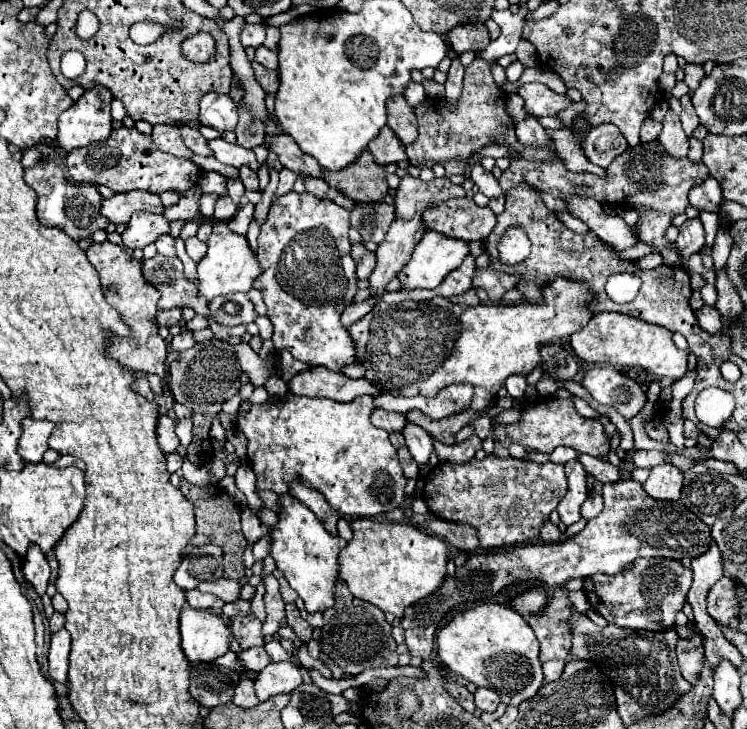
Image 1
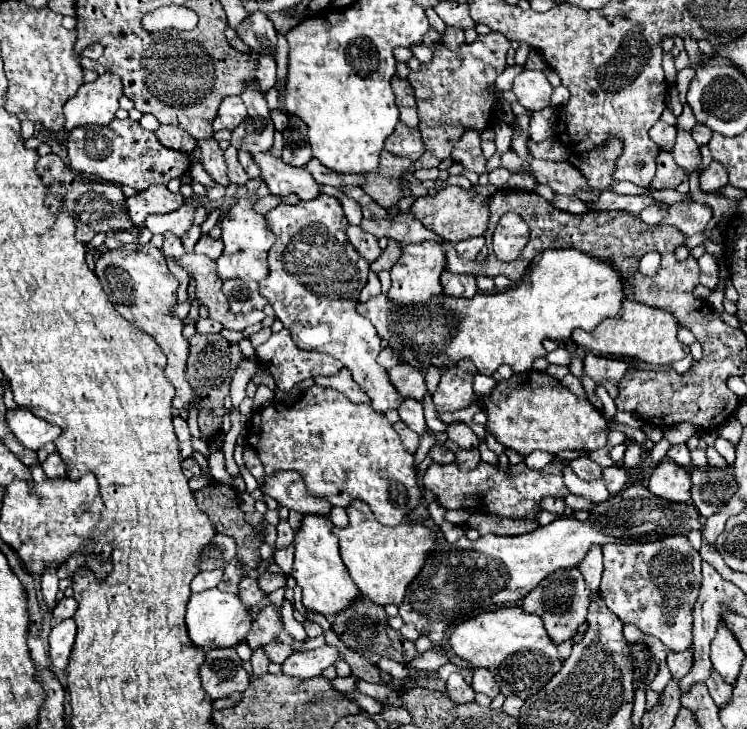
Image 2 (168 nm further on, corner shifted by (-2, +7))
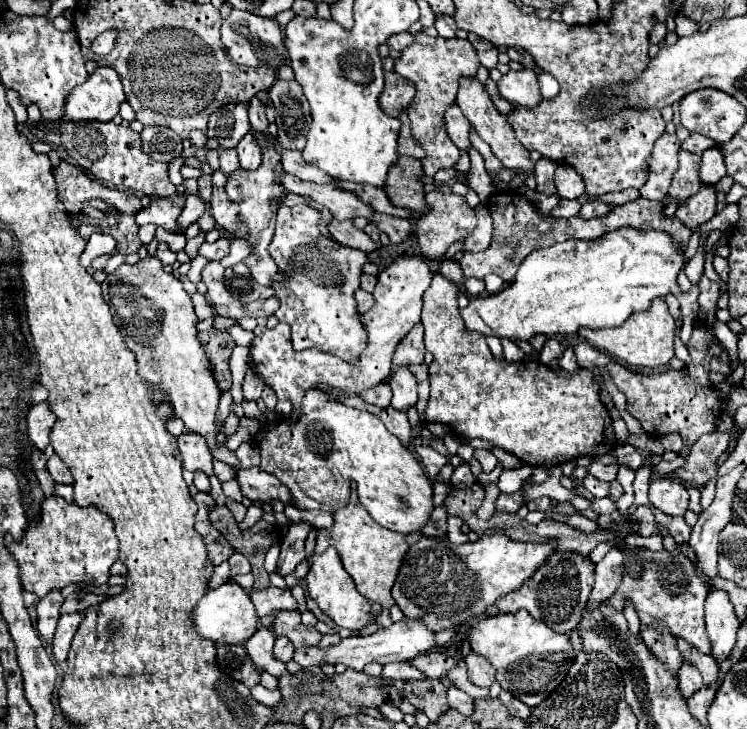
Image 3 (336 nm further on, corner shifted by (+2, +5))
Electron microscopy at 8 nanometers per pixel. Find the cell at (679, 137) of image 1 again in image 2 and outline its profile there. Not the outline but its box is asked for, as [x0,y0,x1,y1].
[672,131,702,175]

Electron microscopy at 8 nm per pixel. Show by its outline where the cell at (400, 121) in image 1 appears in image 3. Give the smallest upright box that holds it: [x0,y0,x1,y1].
[380,73,416,117]

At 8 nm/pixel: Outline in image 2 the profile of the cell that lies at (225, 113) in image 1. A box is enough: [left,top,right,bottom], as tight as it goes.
[214,97,246,131]

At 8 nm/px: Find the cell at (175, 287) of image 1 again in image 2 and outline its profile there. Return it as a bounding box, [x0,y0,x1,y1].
[178,253,264,331]

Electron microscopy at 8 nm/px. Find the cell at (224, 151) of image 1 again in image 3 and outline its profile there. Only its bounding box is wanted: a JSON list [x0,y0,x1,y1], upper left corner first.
[280,173,374,221]

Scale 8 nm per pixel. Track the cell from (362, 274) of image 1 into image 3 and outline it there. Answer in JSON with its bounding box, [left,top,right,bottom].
[328,219,376,253]

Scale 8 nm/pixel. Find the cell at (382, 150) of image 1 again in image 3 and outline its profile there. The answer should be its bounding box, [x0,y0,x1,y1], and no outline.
[398,115,424,159]

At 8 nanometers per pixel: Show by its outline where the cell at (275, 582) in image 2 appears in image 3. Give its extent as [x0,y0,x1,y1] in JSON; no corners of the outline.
[278,523,310,577]

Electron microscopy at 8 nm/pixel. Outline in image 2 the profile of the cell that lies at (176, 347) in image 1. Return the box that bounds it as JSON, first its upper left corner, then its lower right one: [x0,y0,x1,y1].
[196,319,222,333]

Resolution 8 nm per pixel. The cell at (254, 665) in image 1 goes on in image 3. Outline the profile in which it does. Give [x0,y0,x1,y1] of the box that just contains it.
[274,637,294,663]

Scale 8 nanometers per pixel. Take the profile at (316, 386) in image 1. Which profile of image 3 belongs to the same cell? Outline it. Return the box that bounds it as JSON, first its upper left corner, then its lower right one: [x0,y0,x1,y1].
[362,385,392,407]

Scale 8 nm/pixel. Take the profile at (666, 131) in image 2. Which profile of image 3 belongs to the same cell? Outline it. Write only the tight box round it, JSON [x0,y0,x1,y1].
[640,133,680,201]

